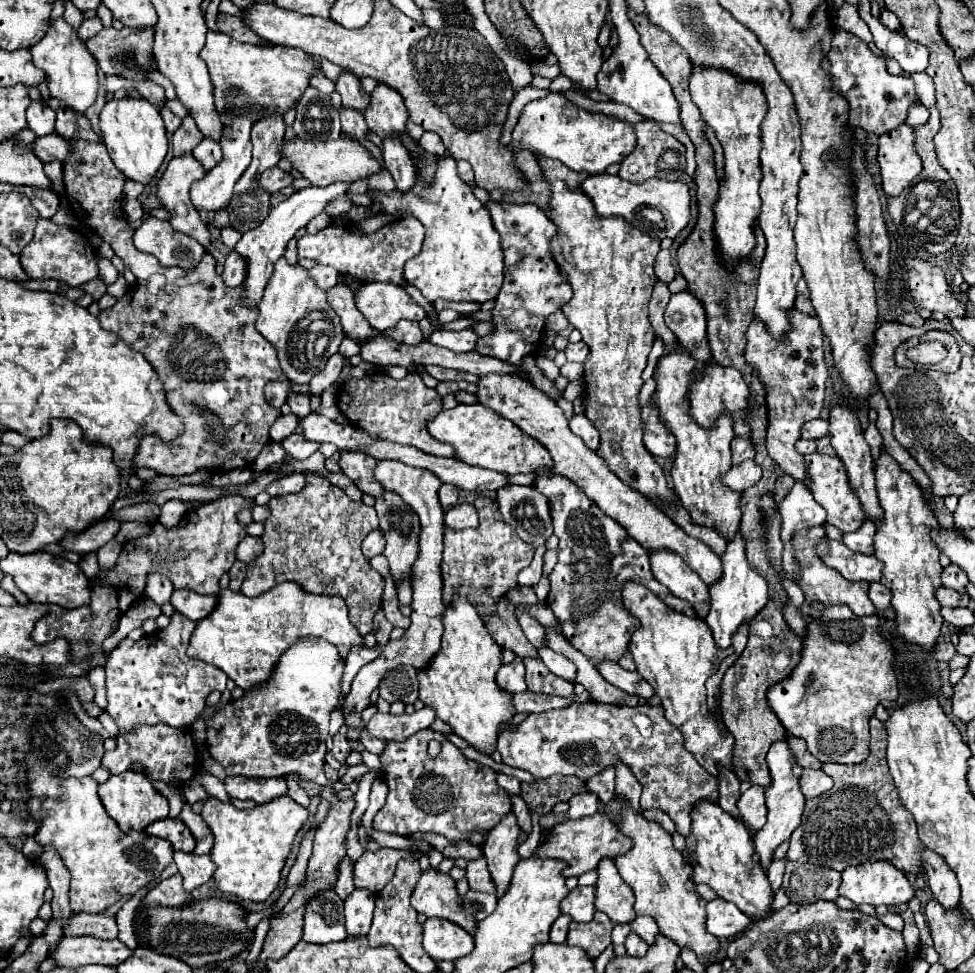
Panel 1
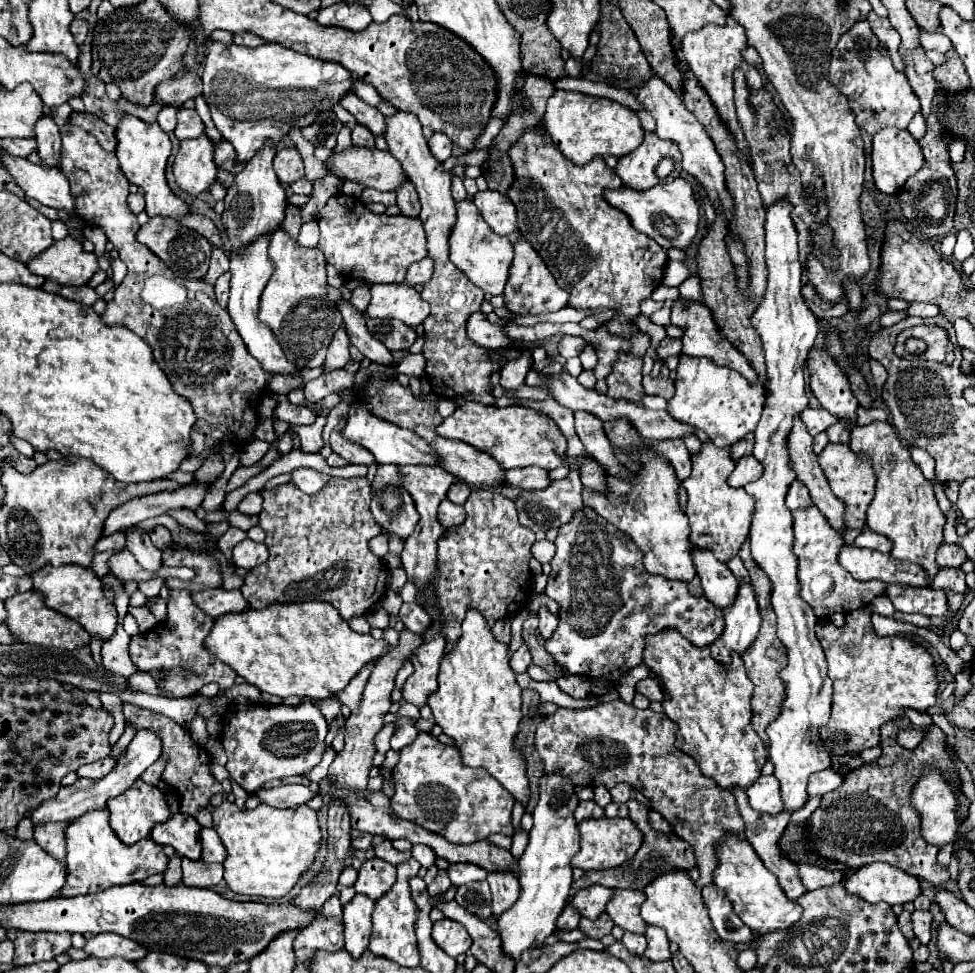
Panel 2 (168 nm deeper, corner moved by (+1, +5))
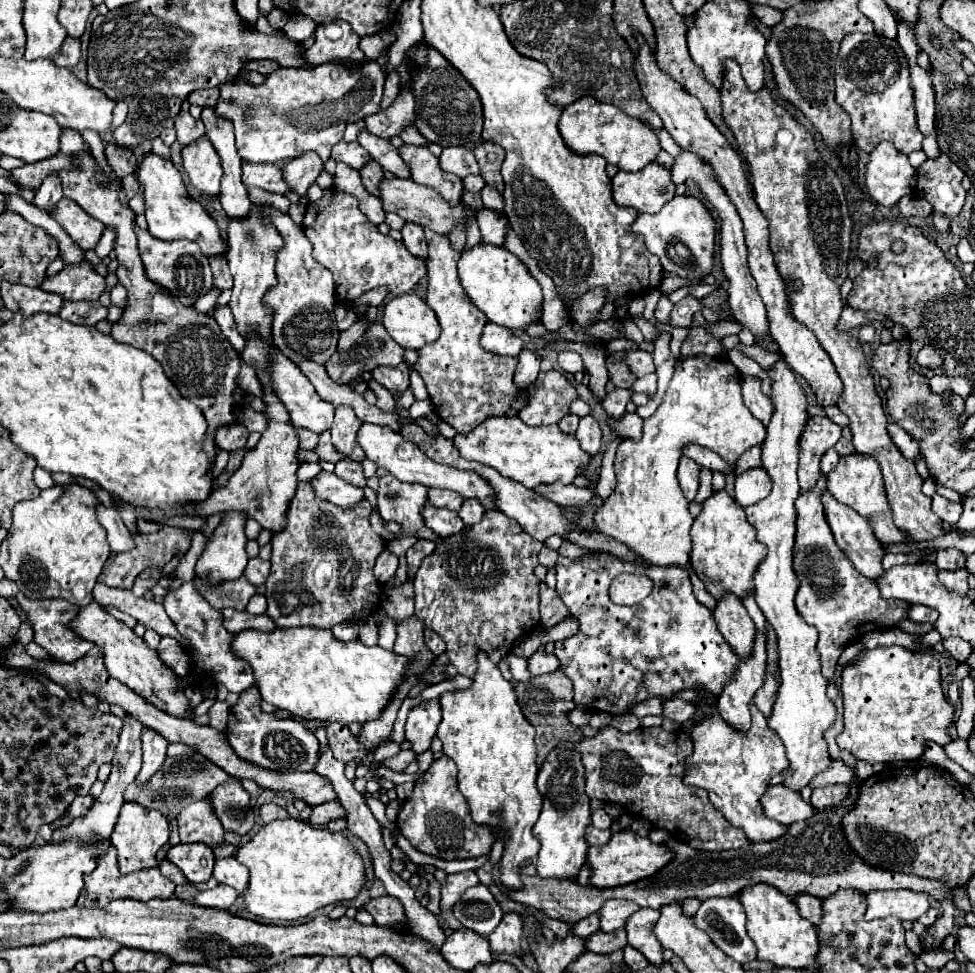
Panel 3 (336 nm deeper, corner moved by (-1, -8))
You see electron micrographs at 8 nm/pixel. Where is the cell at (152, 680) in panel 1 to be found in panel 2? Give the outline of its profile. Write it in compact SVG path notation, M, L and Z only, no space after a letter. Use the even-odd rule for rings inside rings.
M169 590L167 606L169 606L169 614L163 624L157 624L149 632L137 634L131 638L129 654L133 664L143 672L155 670L155 668L163 670L167 676L159 684L159 688L169 692L173 698L193 696L199 692L201 686L209 682L219 684L221 690L233 686L237 672L225 662L221 662L219 658L215 658L213 654L209 654L209 650L205 648L205 638L209 636L215 620L203 614L195 606L189 590Z

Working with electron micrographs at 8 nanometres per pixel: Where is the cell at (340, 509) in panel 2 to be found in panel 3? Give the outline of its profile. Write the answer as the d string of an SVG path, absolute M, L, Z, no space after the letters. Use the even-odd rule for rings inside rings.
M299 483L297 485L297 493L289 503L289 511L287 511L287 525L281 531L271 533L271 547L273 547L273 555L271 555L271 575L265 581L265 597L267 597L267 615L273 619L273 623L277 627L299 627L299 625L315 625L315 627L325 627L331 629L343 621L361 621L365 617L371 617L379 607L381 607L381 593L383 593L383 585L379 585L379 581L373 575L373 565L375 565L375 557L385 549L385 541L371 529L369 525L369 511L371 511L371 503L367 499L363 499L363 503L357 503L355 507L335 507L333 503L327 501L319 501L309 483Z

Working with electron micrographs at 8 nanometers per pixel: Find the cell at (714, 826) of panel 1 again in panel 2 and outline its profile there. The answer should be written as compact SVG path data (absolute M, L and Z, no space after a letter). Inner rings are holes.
M735 834L725 836L725 842L719 846L719 868L713 874L713 884L727 892L729 900L735 906L735 914L759 936L775 930L785 930L793 926L803 914L801 906L785 896L777 876L765 868L753 846L747 840L739 840Z

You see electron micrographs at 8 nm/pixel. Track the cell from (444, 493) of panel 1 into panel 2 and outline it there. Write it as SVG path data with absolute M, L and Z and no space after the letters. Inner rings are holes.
M459 480L459 482L455 482L455 484L451 486L451 490L449 490L449 494L447 494L447 496L449 496L449 500L451 500L451 502L455 502L455 504L461 504L461 506L463 506L463 504L467 502L469 494L471 494L469 486L467 486L465 482L461 482L461 480Z

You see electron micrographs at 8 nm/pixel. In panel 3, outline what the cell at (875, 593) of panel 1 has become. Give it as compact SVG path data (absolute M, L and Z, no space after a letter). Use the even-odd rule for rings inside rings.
M911 605L907 611L909 621L913 623L935 623L937 621L937 611L925 605Z

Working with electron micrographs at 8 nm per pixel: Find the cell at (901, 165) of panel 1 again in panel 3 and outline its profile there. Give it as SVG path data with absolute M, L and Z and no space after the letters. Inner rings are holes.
M883 141L879 143L873 151L871 151L871 157L869 157L869 163L867 163L867 171L865 171L865 185L867 185L867 191L871 195L871 199L877 203L877 205L883 205L883 207L893 207L897 205L897 201L905 195L909 195L917 183L917 173L915 169L911 167L909 159L905 153L897 151L895 145L891 141Z

